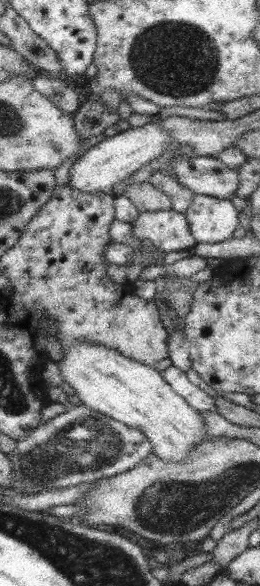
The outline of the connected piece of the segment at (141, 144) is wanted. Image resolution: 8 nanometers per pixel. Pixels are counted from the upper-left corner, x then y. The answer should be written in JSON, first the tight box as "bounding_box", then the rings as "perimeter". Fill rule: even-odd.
{"bounding_box":[66,123,171,193],"perimeter":[[[147,123],[143,127],[129,128],[113,137],[105,138],[97,145],[85,150],[70,167],[66,185],[83,193],[111,193],[115,184],[122,182],[142,165],[161,158],[162,152],[171,145],[171,136],[159,128],[157,123]]]}

